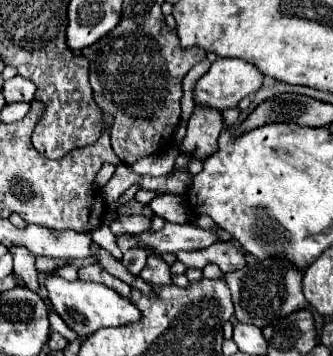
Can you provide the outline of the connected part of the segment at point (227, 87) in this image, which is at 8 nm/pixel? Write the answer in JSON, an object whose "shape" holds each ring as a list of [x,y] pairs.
{"shape":[[[218,59],[196,83],[194,101],[214,109],[230,109],[262,87],[264,75],[248,61]]]}

